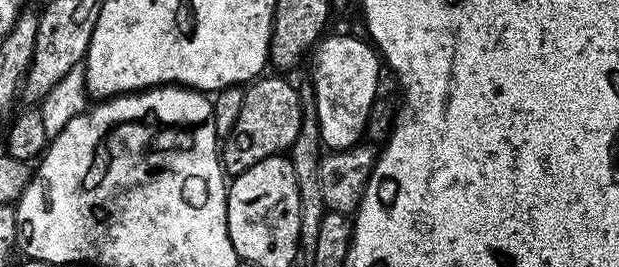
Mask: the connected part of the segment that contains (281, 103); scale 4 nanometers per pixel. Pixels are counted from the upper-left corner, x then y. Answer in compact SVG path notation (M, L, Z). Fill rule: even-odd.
M279 74L267 75L247 84L233 131L219 148L220 166L224 168L225 176L241 175L250 169L250 165L258 165L258 161L264 161L266 157L287 152L298 137L298 129L302 129L305 104L300 99L297 84L279 79L284 78Z

